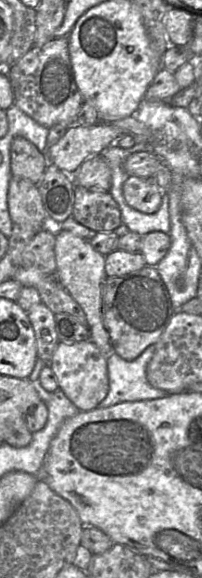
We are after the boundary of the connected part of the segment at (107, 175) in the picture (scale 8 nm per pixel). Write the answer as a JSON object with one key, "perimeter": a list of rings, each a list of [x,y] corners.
{"perimeter":[[[101,155],[86,159],[71,176],[75,184],[91,191],[109,192],[111,187],[111,169]]]}

